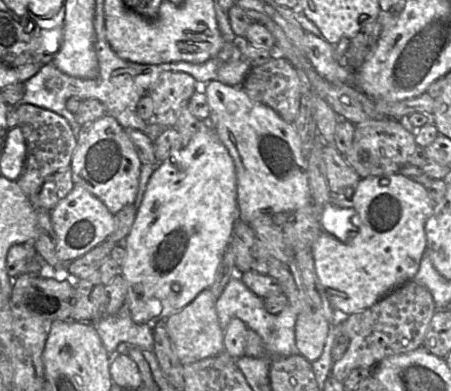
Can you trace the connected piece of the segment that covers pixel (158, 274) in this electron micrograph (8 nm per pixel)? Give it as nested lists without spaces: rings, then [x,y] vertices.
[[[209,126],[209,129],[201,130],[194,134],[187,146],[182,147],[171,157],[162,161],[157,169],[151,174],[142,202],[137,209],[134,223],[130,232],[123,240],[126,248],[126,256],[120,265],[120,272],[127,282],[125,304],[129,307],[132,320],[135,323],[151,323],[153,325],[154,322],[165,320],[171,314],[182,309],[204,289],[210,288],[215,280],[215,275],[224,255],[226,246],[231,239],[232,229],[236,219],[238,219],[238,206],[235,165],[217,132],[212,126]]]

